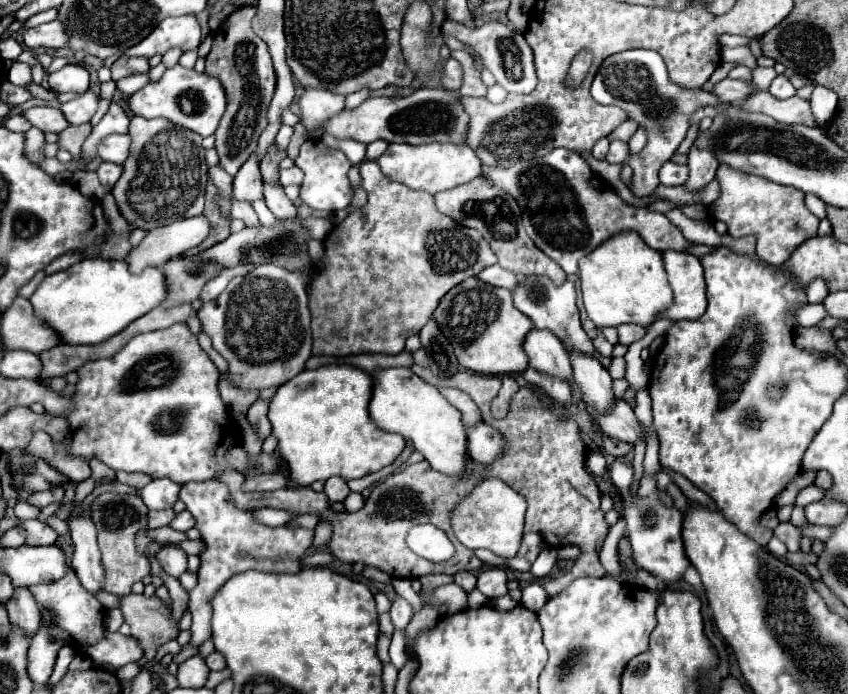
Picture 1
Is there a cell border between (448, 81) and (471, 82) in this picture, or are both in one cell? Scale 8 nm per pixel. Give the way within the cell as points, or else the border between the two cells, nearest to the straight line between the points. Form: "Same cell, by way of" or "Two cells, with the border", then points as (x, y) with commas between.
Two cells, with the border (451, 57), (455, 58), (461, 64), (463, 70), (462, 85), (459, 91)

